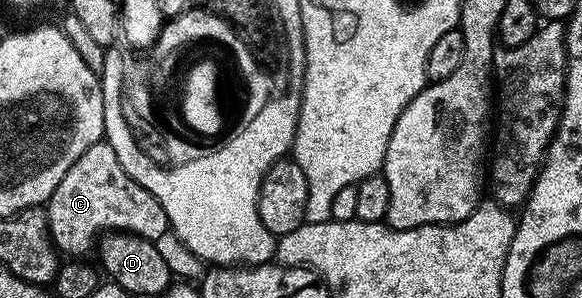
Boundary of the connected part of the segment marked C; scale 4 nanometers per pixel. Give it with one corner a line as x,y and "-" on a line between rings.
103,139
86,147
86,151
82,151
82,155
74,159
74,167
70,167
70,171
62,175
62,183
54,187
54,195
50,195
46,203
46,212
48,214
48,234
52,236
52,244
61,254
68,253
64,255
72,259
83,258
88,255
84,253
90,252
91,249
93,252
98,238
109,231
133,233
136,237
159,242
160,236
164,232
167,234
170,229
166,211
162,211
162,203
158,203
158,199
154,199
154,195
150,195
146,187
134,183
134,179
130,179
130,175
122,171
122,163
118,163
118,155
114,155
114,147
110,147

